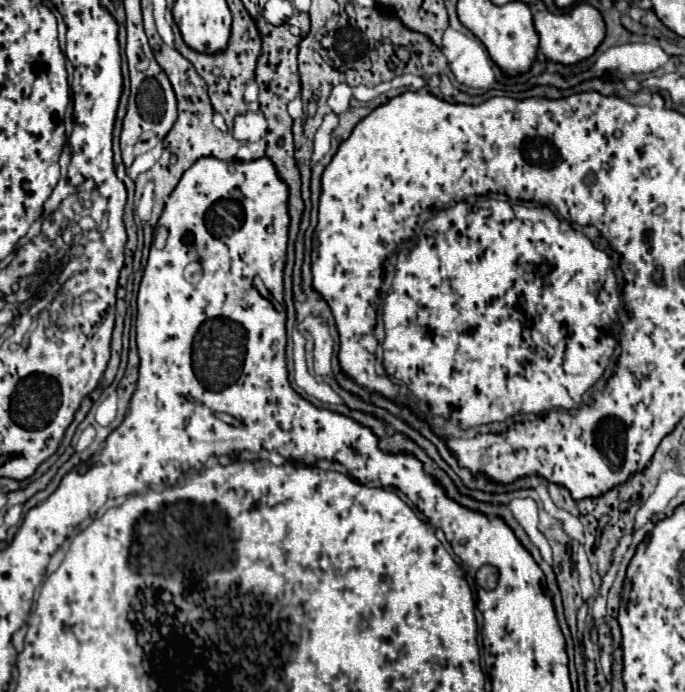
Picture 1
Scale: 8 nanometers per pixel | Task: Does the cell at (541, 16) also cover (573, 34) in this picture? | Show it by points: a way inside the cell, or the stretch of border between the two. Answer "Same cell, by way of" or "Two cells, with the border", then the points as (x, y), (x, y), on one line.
Same cell, by way of (555, 33)

